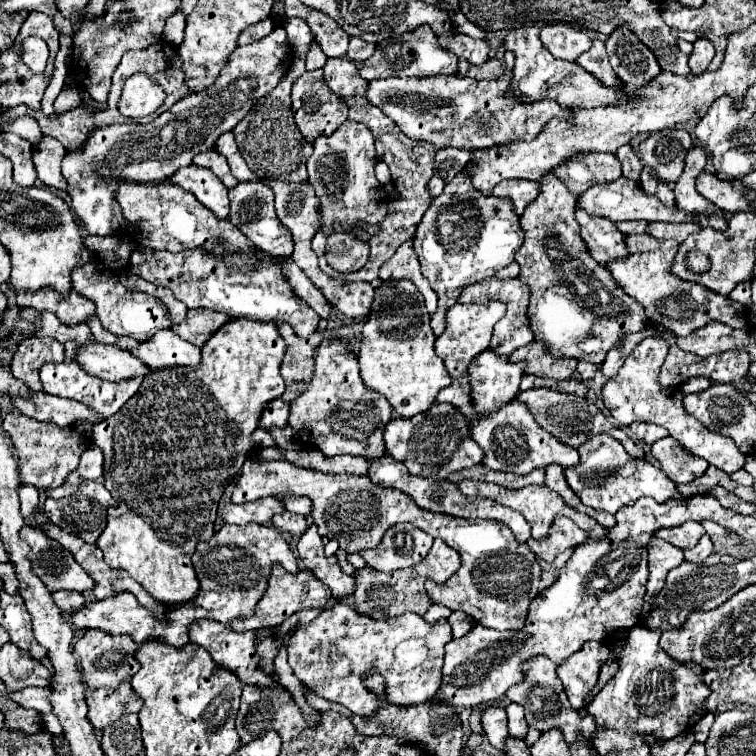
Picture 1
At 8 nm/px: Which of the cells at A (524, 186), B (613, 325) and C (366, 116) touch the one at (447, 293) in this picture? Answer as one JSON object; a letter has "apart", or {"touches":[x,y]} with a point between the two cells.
{"A":{"touches":[511,201]},"B":{"touches":[523,238]},"C":{"touches":[422,217]}}

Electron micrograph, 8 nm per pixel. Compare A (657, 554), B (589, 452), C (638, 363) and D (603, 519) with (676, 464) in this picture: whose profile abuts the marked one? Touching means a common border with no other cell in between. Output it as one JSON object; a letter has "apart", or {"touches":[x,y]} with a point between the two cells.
{"A":"apart","B":{"touches":[665,474]},"C":{"touches":[687,450]},"D":"apart"}

